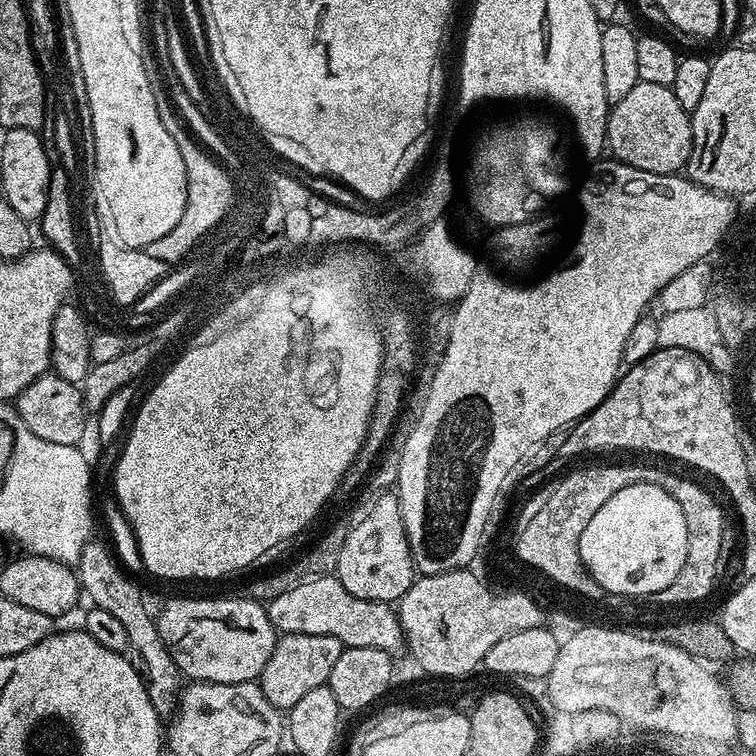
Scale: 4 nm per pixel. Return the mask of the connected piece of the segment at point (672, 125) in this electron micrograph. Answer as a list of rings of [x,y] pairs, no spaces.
[[[640,82],[622,98],[622,102],[611,105],[608,113],[607,147],[612,148],[611,155],[624,164],[634,166],[638,170],[650,170],[650,174],[666,174],[667,176],[679,173],[690,158],[692,149],[692,118],[690,113],[682,110],[678,98],[674,98],[671,88],[654,86],[654,82]]]

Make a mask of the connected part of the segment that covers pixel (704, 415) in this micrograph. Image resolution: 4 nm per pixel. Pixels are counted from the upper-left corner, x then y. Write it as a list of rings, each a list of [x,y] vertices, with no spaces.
[[[659,347],[655,352],[652,352],[642,362],[631,365],[617,379],[616,384],[608,391],[608,397],[602,401],[598,406],[594,406],[594,410],[590,410],[590,414],[586,414],[581,420],[576,421],[570,430],[570,436],[563,443],[561,450],[563,452],[574,452],[578,458],[584,458],[587,452],[653,452],[654,457],[661,458],[665,452],[672,453],[674,456],[683,457],[685,460],[690,460],[693,464],[700,464],[701,467],[708,468],[709,471],[714,472],[720,476],[721,480],[728,485],[735,493],[736,500],[738,500],[738,490],[749,490],[748,476],[745,476],[744,459],[741,456],[740,448],[742,442],[736,444],[736,435],[742,432],[741,421],[738,420],[732,424],[732,417],[738,414],[737,409],[728,401],[728,396],[724,393],[724,388],[720,385],[721,377],[709,366],[705,360],[686,350],[678,350],[677,348],[662,348]]]

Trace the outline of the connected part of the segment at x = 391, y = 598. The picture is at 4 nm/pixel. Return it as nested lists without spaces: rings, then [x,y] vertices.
[[[395,495],[380,496],[370,514],[349,527],[348,536],[338,554],[334,575],[354,598],[373,600],[379,604],[398,602],[406,590],[410,590],[414,579],[412,555]]]

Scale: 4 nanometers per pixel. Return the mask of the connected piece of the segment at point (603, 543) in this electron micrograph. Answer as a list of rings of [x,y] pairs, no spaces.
[[[626,486],[626,490],[618,490],[618,494],[608,499],[598,514],[586,522],[586,530],[580,539],[580,557],[584,568],[598,582],[598,586],[604,588],[605,593],[612,595],[613,592],[616,598],[654,594],[664,590],[674,582],[674,578],[678,578],[678,570],[682,570],[688,557],[686,518],[682,518],[682,506],[678,506],[678,502],[674,502],[674,498],[670,498],[670,494],[658,486]]]

